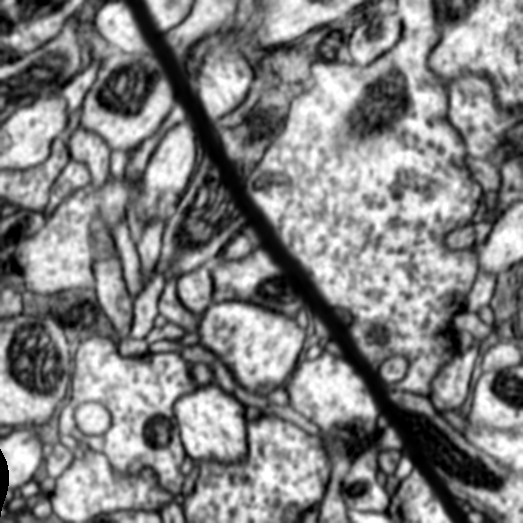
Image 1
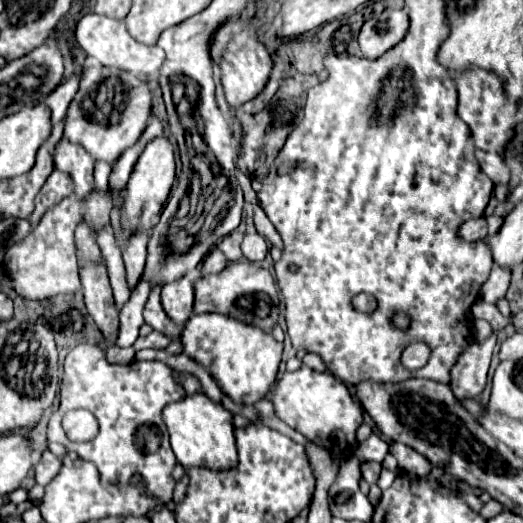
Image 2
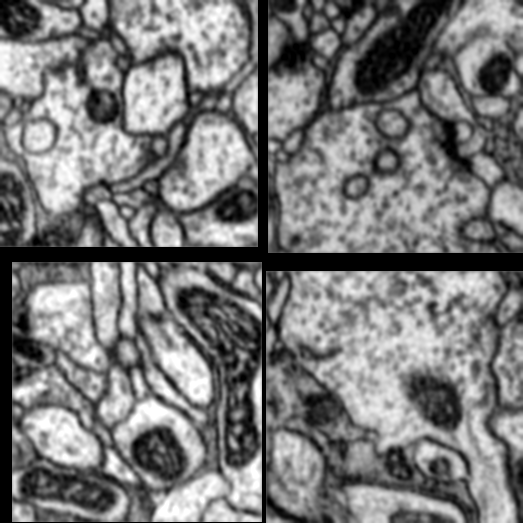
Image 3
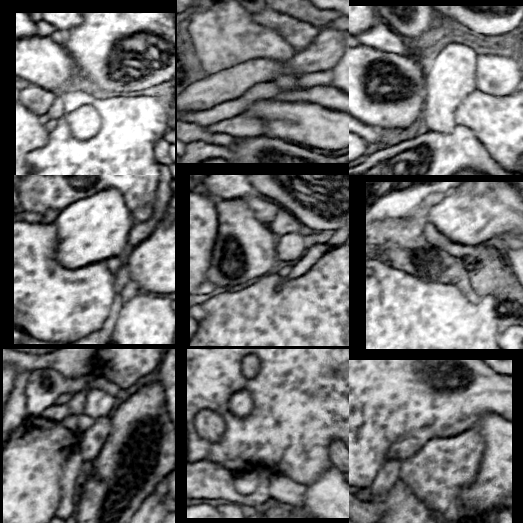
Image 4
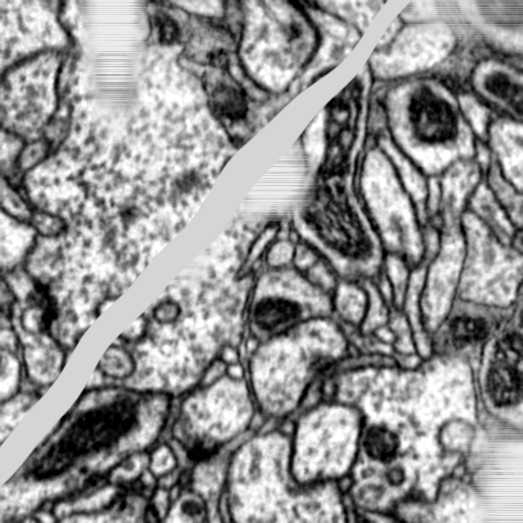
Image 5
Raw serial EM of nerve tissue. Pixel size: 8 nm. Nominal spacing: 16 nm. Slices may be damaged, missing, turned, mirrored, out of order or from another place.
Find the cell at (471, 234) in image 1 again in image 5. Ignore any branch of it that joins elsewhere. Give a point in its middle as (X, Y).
(46, 225)

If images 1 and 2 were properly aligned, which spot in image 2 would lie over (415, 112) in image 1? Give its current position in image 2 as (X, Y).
(426, 106)

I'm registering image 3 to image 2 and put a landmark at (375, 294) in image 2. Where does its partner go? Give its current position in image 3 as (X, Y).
(368, 192)

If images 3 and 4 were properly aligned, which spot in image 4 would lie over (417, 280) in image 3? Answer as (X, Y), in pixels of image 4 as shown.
(346, 391)

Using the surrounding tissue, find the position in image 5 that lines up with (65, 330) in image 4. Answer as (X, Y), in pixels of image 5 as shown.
(236, 490)

